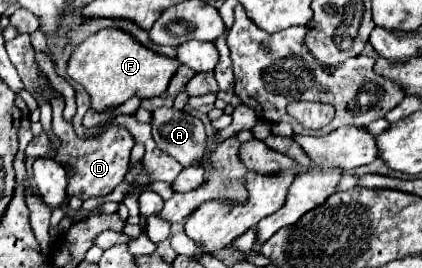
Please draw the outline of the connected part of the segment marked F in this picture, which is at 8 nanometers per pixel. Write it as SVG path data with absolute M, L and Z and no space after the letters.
M118 26L102 28L88 36L70 56L68 76L82 84L92 98L94 110L104 110L110 106L124 104L132 96L154 98L162 96L170 84L172 74L180 68L176 58L162 56L146 46L142 46L132 34Z

